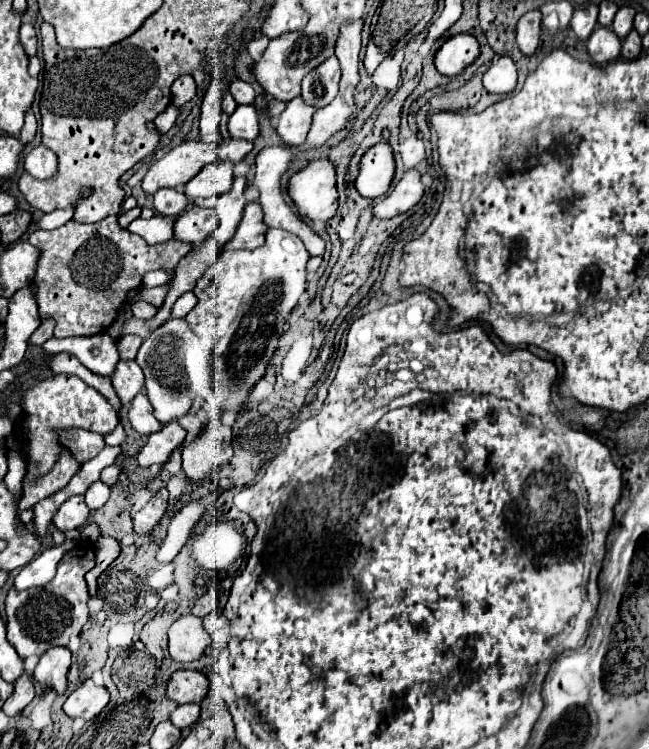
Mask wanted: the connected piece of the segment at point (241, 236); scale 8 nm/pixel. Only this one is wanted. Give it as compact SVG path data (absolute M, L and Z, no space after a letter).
M257 201L247 203L243 217L235 229L231 241L225 243L223 249L257 249L265 243L267 227L263 223L263 211Z

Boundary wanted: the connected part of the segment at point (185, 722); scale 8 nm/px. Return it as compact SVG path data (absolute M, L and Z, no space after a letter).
M197 703L179 705L179 707L171 713L171 723L173 723L175 727L179 727L179 729L191 727L197 719L199 719L199 705L197 705Z

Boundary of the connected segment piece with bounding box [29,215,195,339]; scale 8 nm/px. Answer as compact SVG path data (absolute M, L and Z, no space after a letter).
M117 217L83 225L67 221L51 231L33 231L29 243L39 249L37 273L33 285L37 287L37 305L41 319L53 319L53 337L81 337L105 333L119 315L119 307L127 303L127 295L141 287L141 279L153 269L173 269L189 251L193 243L169 239L161 245L147 245L139 235L121 229Z

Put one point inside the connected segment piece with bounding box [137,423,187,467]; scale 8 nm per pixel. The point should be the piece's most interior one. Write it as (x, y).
(160, 446)

